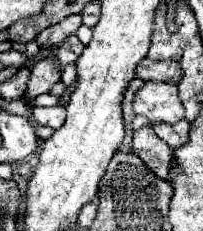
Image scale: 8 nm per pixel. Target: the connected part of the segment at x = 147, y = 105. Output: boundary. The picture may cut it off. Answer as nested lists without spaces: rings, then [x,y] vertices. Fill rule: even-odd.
[[[146,81],[134,93],[132,107],[134,113],[146,115],[150,123],[174,123],[178,119],[184,119],[184,105],[178,99],[178,89],[172,81]]]

